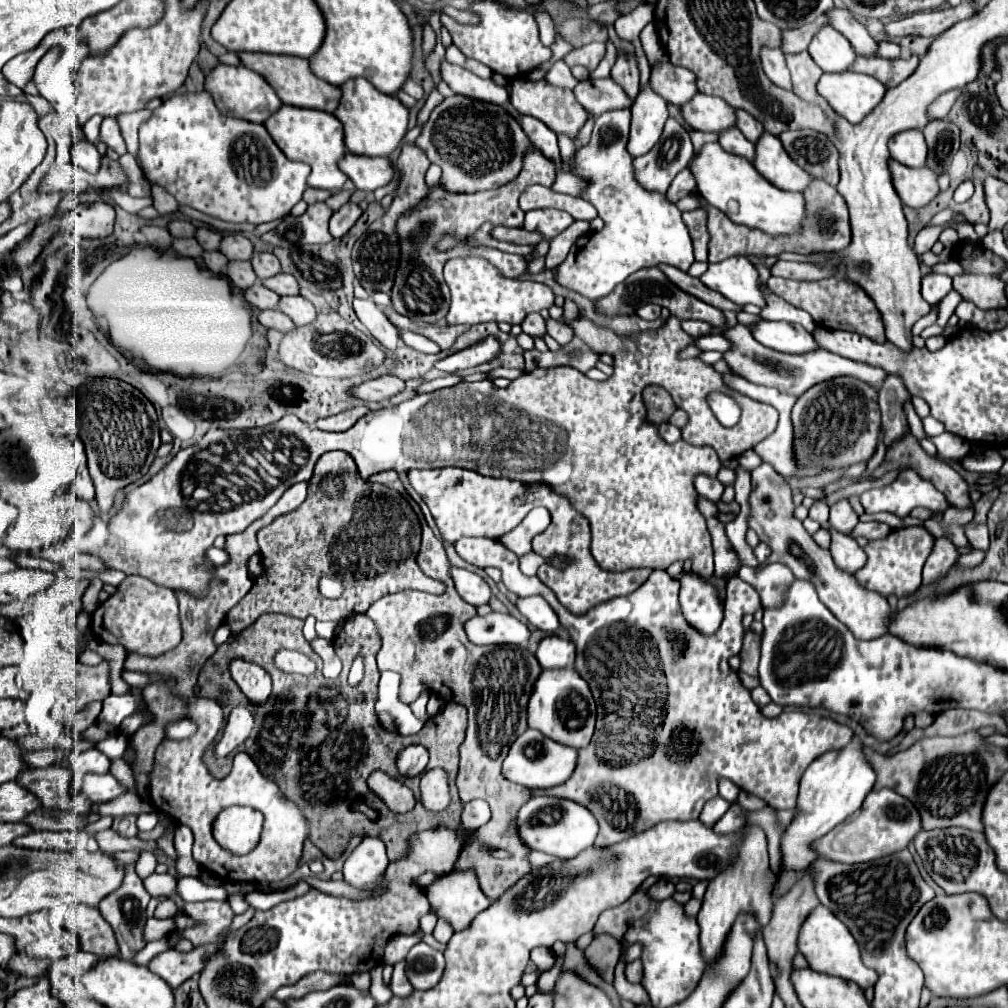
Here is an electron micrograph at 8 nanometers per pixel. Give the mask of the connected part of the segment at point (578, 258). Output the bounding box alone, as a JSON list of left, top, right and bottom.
[558,110,694,300]

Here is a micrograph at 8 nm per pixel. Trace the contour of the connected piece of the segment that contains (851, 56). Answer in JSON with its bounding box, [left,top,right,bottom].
[808,26,856,72]

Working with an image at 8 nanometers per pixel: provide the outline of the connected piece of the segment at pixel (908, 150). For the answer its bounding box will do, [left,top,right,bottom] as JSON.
[890,130,928,168]

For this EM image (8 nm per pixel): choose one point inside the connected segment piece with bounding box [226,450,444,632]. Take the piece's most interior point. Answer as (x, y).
(369, 533)

